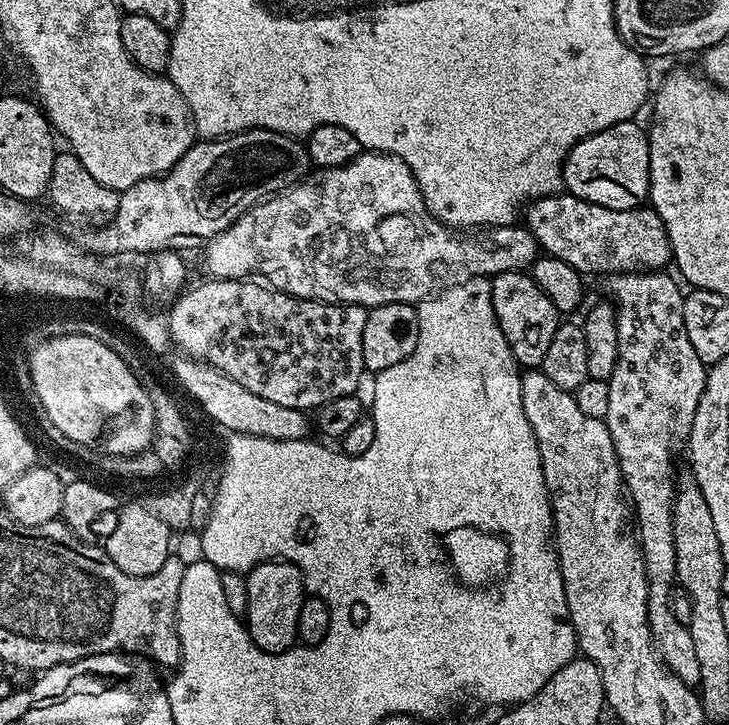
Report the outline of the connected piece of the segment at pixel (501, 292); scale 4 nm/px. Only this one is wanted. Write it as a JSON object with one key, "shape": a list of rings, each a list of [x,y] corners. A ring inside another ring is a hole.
{"shape":[[[525,271],[500,272],[490,280],[492,305],[498,318],[498,326],[514,354],[517,364],[528,370],[541,367],[546,358],[546,349],[554,339],[558,327],[558,313],[554,302],[542,294],[542,290]]]}

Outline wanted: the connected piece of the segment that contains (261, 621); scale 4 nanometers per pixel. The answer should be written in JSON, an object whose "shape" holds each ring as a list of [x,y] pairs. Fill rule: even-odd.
{"shape":[[[265,560],[247,573],[248,608],[246,627],[248,638],[262,652],[283,654],[298,640],[298,614],[306,595],[304,573],[288,560]]]}

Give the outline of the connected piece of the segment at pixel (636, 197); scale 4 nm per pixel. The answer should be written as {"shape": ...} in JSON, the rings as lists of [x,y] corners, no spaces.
{"shape":[[[632,120],[579,140],[564,157],[562,184],[567,195],[610,210],[634,210],[649,199],[648,134]]]}

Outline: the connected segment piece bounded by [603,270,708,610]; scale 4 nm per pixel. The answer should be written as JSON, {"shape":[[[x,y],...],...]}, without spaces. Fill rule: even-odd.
{"shape":[[[628,270],[623,274],[613,275],[611,277],[612,281],[608,284],[613,298],[616,299],[614,317],[616,320],[616,333],[618,334],[618,362],[614,366],[614,374],[608,380],[610,410],[606,410],[603,421],[610,430],[610,438],[614,442],[614,450],[620,458],[620,472],[624,475],[624,485],[630,493],[631,501],[634,503],[634,520],[638,525],[638,539],[640,548],[644,551],[644,565],[648,574],[648,606],[652,610],[666,606],[668,608],[673,603],[674,590],[672,590],[672,584],[674,586],[677,583],[675,554],[675,504],[677,493],[672,489],[671,451],[674,450],[675,440],[687,429],[688,421],[694,422],[696,407],[702,398],[708,378],[708,368],[702,362],[702,358],[698,358],[698,354],[694,354],[694,346],[690,346],[690,338],[686,338],[686,322],[682,318],[685,293],[683,291],[680,292],[679,286],[666,273],[667,271],[664,270]]]}

